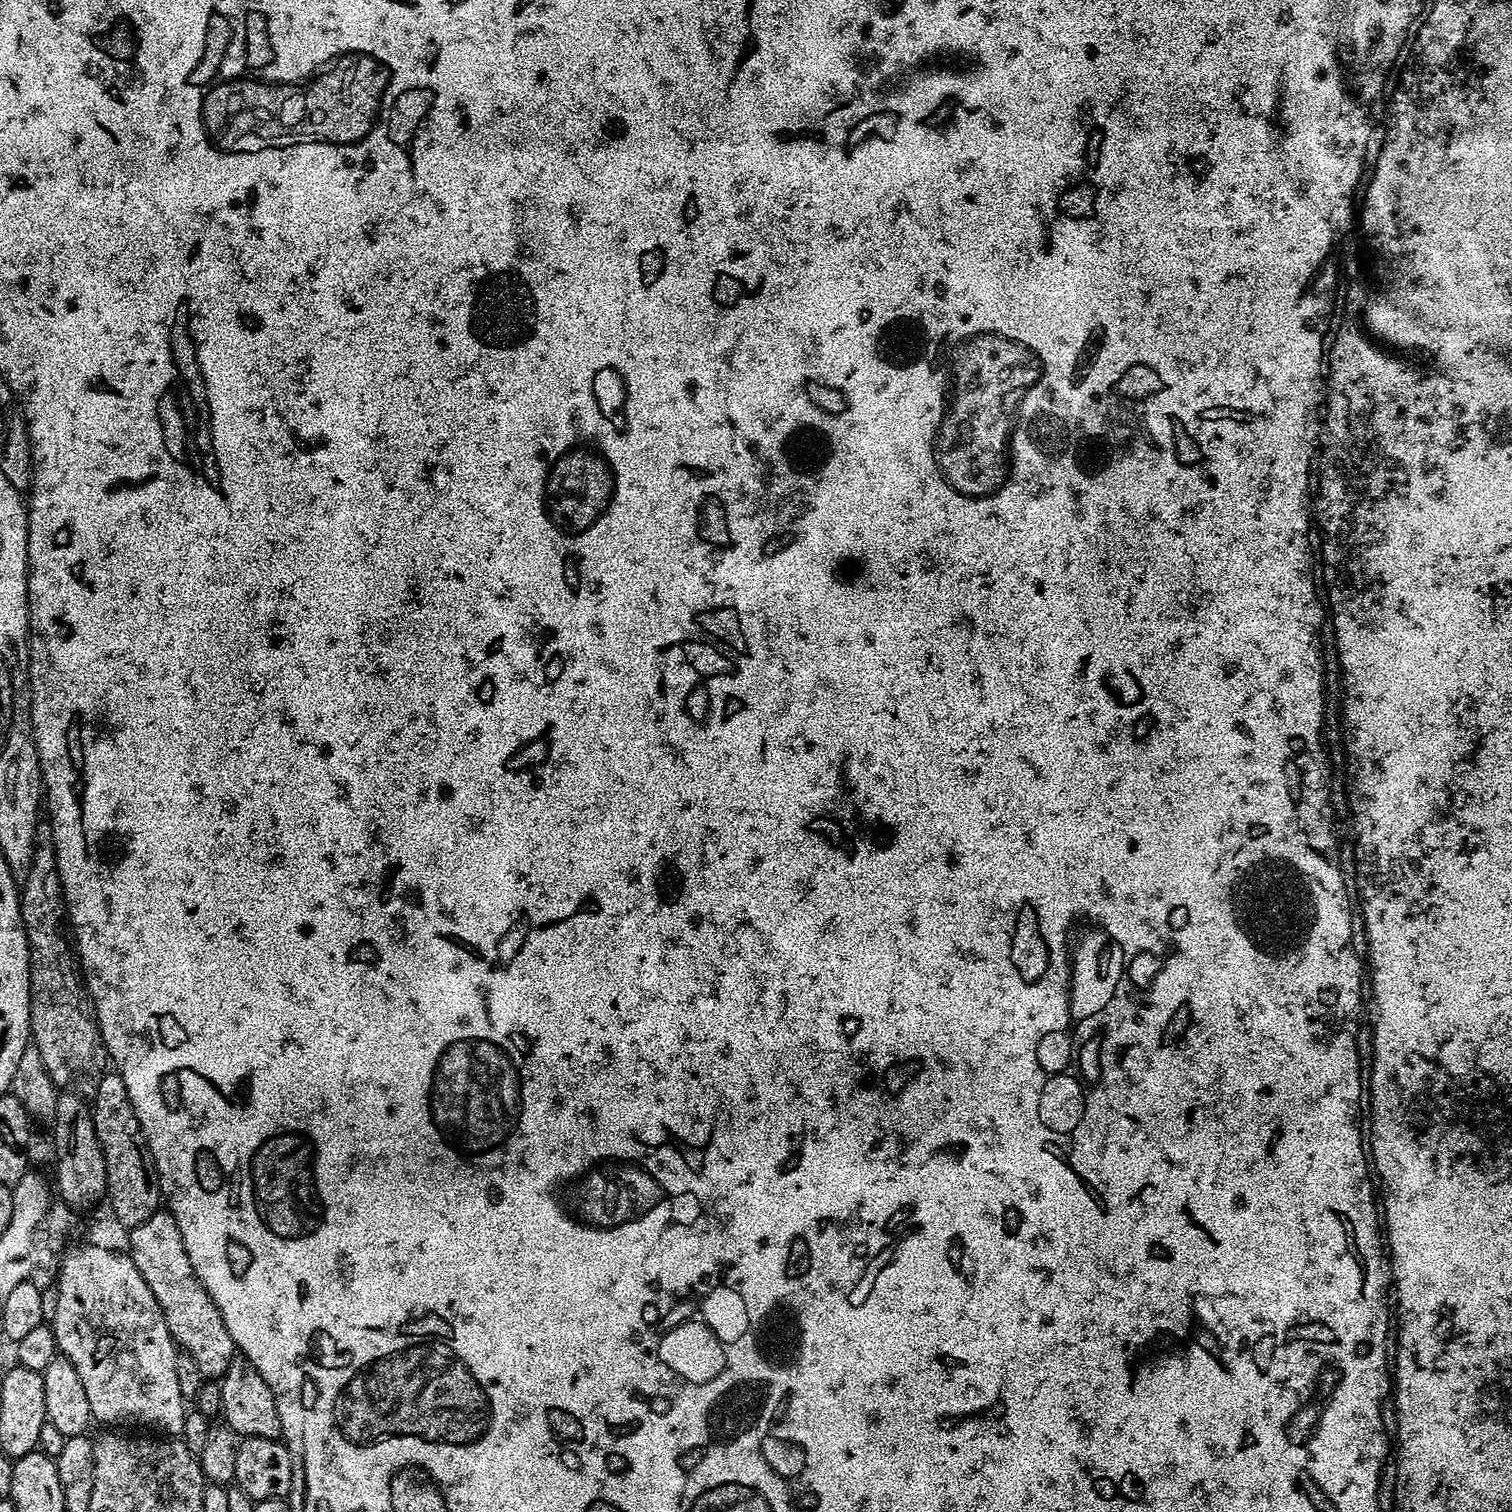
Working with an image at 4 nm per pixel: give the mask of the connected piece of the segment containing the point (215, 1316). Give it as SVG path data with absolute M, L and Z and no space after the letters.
M158 1210L127 1235L127 1255L132 1257L134 1266L138 1266L138 1274L146 1278L146 1286L150 1286L154 1298L158 1298L158 1306L164 1312L173 1340L194 1358L194 1362L198 1362L198 1370L205 1378L222 1378L238 1349L218 1306L202 1286L186 1254L178 1222L171 1212Z

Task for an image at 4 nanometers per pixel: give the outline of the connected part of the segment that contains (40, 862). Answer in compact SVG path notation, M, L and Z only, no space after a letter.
M41 839L36 845L36 853L32 859L32 869L26 874L26 878L19 885L20 890L20 917L24 923L26 930L26 938L28 939L28 949L30 950L30 1026L32 1031L30 1033L31 1043L38 1046L38 1054L42 1054L42 1062L46 1062L46 1070L50 1074L52 1083L64 1090L75 1090L85 1097L91 1098L96 1094L96 1087L100 1079L104 1077L105 1072L110 1068L110 1057L108 1049L104 1047L104 1040L100 1036L100 1026L96 1023L96 1014L94 1005L90 999L90 988L86 983L84 969L80 966L80 957L74 947L74 936L70 931L70 921L64 903L64 887L62 886L62 878L58 870L58 862L56 861L56 845L51 839Z

